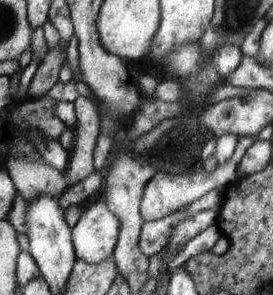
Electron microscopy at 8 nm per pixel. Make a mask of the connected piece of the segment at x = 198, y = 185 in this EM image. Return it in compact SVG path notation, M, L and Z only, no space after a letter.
M245 136L239 138L239 148L231 162L220 166L215 172L207 172L202 169L200 172L193 172L189 176L179 176L179 174L171 174L161 170L151 180L151 184L147 186L145 198L142 202L142 213L146 222L166 219L168 216L174 215L194 202L197 202L203 196L207 196L207 192L218 190L224 192L228 190L229 184L233 181L237 183L239 179L239 161L243 158L247 149L251 146L251 140Z

